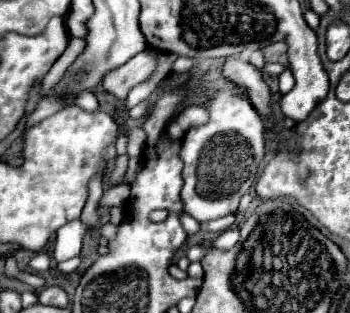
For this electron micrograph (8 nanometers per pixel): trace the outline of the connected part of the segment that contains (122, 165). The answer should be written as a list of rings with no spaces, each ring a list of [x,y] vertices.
[[[124,155],[117,156],[115,159],[114,170],[110,175],[110,183],[112,185],[119,185],[124,182],[124,178],[128,169],[128,158]]]

